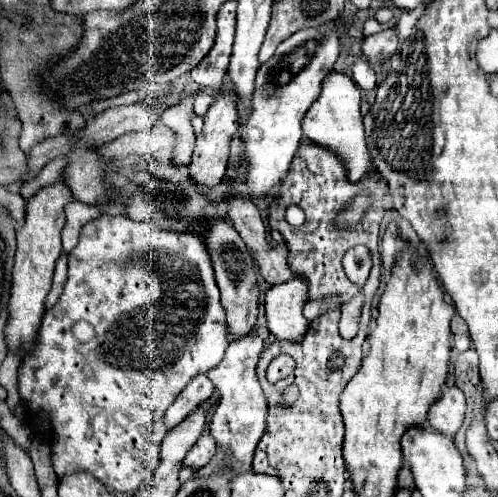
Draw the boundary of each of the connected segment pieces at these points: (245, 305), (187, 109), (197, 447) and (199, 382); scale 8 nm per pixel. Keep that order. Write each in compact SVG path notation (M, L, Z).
M217 220L209 226L207 234L207 248L213 258L213 268L215 268L215 278L217 286L221 290L221 304L227 314L227 334L231 338L241 338L245 334L251 334L257 322L257 298L259 298L259 288L257 288L257 270L253 264L253 258L237 234L237 230L231 226L227 220Z
M187 96L177 106L167 108L161 114L161 122L177 134L177 146L175 146L171 164L189 166L191 162L191 152L193 152L193 142L195 142L193 126L189 122L191 116L193 116L193 96Z
M203 434L195 444L193 444L193 448L187 452L187 456L185 456L185 460L183 460L183 466L187 466L187 468L191 468L191 470L199 470L199 468L203 468L209 460L211 460L211 456L215 454L215 440L209 436L209 434Z
M197 376L193 382L185 386L185 390L177 396L177 400L169 406L165 414L165 426L175 428L179 422L183 422L197 406L207 402L213 396L213 382L207 376Z

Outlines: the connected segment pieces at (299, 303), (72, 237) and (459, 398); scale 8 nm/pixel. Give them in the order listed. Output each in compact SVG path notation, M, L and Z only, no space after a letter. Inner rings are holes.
M291 278L285 284L271 286L265 292L265 312L271 334L277 340L299 342L309 328L309 322L303 316L305 304L305 282Z
M71 202L67 204L67 222L65 222L65 228L63 228L63 254L67 256L75 246L77 246L77 240L79 240L79 232L81 228L93 220L93 218L99 218L101 216L101 210L95 208L95 206L89 206L89 204L83 204L83 202Z
M443 386L439 402L429 408L429 428L455 438L465 418L465 396L457 386Z

